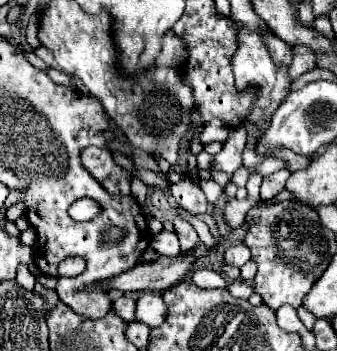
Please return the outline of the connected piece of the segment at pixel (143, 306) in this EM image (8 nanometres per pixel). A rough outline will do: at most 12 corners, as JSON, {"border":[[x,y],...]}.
{"border":[[142,293],[136,301],[136,321],[150,329],[166,319],[160,293]]}

